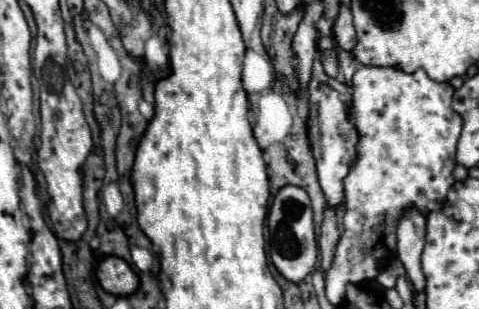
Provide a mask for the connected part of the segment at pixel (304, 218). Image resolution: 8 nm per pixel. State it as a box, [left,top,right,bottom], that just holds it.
[267,185,317,283]

